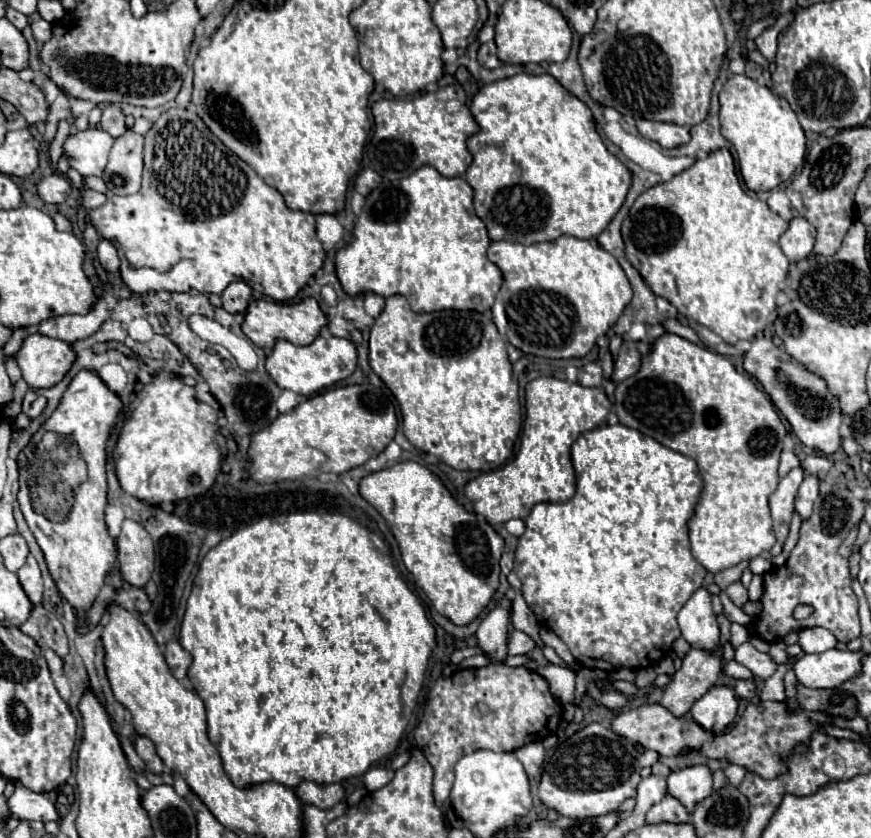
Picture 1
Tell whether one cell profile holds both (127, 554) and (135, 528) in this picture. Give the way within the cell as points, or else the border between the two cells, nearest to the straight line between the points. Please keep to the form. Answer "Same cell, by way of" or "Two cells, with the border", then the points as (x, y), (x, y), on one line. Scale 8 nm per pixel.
Same cell, by way of (136, 542)

